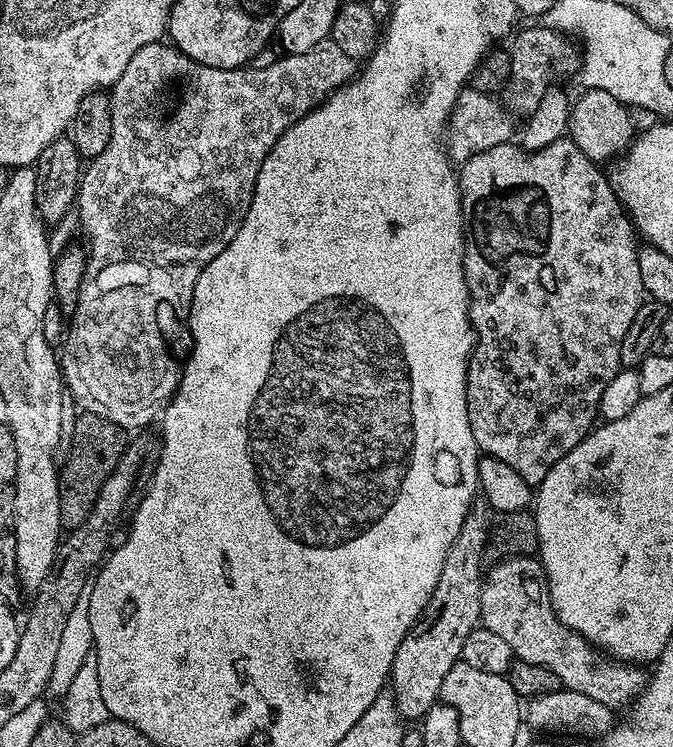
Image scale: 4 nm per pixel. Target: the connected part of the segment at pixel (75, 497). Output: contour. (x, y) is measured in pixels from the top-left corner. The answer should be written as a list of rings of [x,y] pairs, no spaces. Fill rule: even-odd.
[[[81,411],[74,422],[72,435],[67,437],[68,457],[63,457],[58,468],[60,477],[60,522],[65,529],[71,530],[82,526],[94,510],[94,498],[98,498],[98,490],[110,478],[114,466],[118,466],[118,458],[122,458],[126,447],[125,429],[93,412]]]

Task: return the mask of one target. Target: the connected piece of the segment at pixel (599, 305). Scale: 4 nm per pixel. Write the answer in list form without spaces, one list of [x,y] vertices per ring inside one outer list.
[[[565,138],[563,140],[550,142],[550,146],[546,146],[537,152],[525,152],[523,148],[512,142],[499,144],[490,150],[486,150],[482,154],[474,154],[474,158],[463,161],[462,167],[458,172],[460,182],[460,205],[462,206],[462,214],[464,215],[464,277],[466,278],[466,286],[468,287],[468,319],[472,322],[472,330],[474,333],[472,354],[468,357],[468,417],[470,418],[470,430],[474,434],[474,442],[476,443],[477,449],[479,449],[483,455],[492,456],[496,460],[506,462],[506,466],[514,466],[514,470],[518,470],[518,474],[522,474],[522,478],[526,483],[533,486],[539,486],[546,478],[546,474],[550,474],[550,470],[553,466],[555,466],[563,456],[570,454],[570,450],[574,450],[574,446],[578,446],[578,442],[585,440],[589,432],[592,431],[594,427],[594,421],[592,421],[592,419],[597,419],[602,390],[606,390],[606,386],[610,386],[610,382],[622,368],[620,363],[622,338],[626,338],[626,330],[630,330],[630,322],[634,322],[634,314],[638,314],[641,304],[643,304],[646,299],[646,293],[642,286],[642,270],[638,270],[637,229],[634,227],[633,221],[630,219],[624,205],[621,204],[620,200],[614,194],[614,190],[608,181],[608,176],[605,175],[605,173],[600,173],[600,168],[601,165],[597,163],[597,161],[586,158],[586,154],[582,154],[582,150],[578,150],[578,146],[571,138]]]

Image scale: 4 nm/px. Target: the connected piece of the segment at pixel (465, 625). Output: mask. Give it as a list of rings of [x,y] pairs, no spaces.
[[[473,507],[462,522],[462,530],[446,554],[442,575],[438,578],[438,586],[434,586],[430,602],[406,638],[402,638],[398,654],[394,654],[390,691],[396,697],[396,709],[401,717],[409,721],[412,719],[412,722],[419,721],[430,710],[430,706],[438,703],[442,682],[446,682],[450,666],[461,663],[462,646],[480,624],[482,569],[485,567],[490,527],[489,513],[481,508]]]

